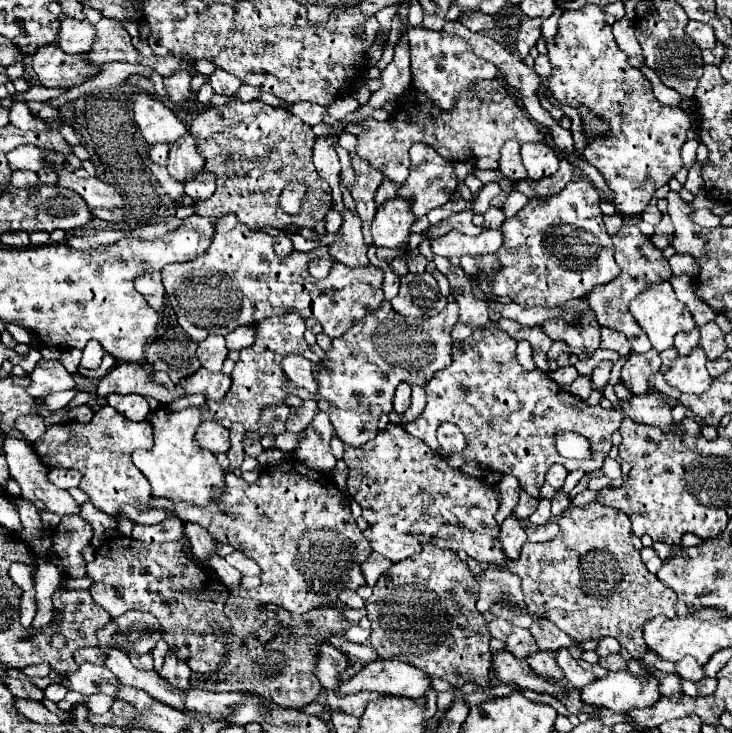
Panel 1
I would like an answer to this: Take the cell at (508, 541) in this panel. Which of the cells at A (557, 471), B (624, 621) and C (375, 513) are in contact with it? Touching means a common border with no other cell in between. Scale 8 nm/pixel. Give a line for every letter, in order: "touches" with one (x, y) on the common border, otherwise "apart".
A: apart
B: touches (519, 552)
C: touches (501, 544)

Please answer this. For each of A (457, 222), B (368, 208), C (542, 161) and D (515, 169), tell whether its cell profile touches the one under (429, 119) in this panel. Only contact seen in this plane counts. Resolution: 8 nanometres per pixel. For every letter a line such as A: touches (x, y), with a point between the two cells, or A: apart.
A: apart
B: touches (371, 165)
C: touches (534, 141)
D: touches (505, 144)

